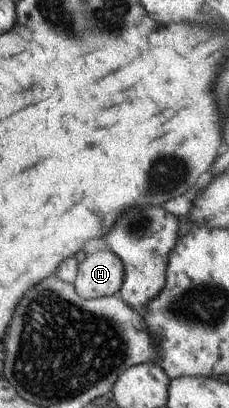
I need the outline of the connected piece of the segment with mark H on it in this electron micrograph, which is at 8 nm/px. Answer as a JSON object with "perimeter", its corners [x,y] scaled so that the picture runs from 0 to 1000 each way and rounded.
{"perimeter":[[[467,610],[376,623],[336,647],[323,699],[328,718],[371,733],[489,725],[537,689],[528,637]]]}

